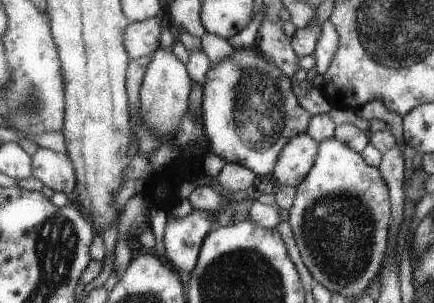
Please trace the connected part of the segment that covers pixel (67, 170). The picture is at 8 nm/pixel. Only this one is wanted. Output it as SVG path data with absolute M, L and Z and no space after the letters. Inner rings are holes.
M38 147L31 156L31 175L40 180L44 186L48 186L53 192L63 192L71 197L75 190L75 174L72 162L65 153L55 153L50 149Z

